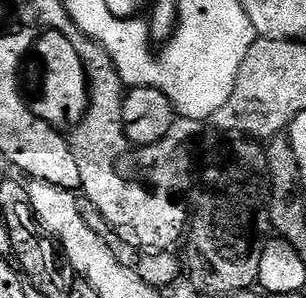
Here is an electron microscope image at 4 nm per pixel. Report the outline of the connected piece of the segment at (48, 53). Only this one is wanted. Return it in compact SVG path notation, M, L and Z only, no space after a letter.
M45 30L41 35L44 36L35 40L23 64L22 87L29 109L42 121L46 121L46 125L64 133L84 120L88 108L88 74L78 57L78 49L74 49L67 37L50 30Z

